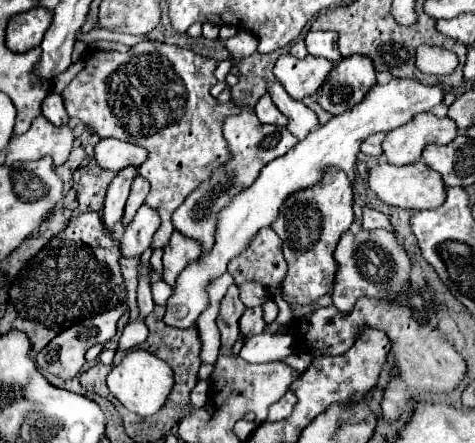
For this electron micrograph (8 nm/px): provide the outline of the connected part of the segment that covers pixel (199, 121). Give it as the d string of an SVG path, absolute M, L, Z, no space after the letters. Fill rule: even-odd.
M145 40L131 46L127 52L97 50L95 54L87 54L85 68L71 80L71 84L61 94L65 100L67 114L71 118L79 118L83 124L95 130L101 138L117 138L117 140L133 142L147 148L149 160L143 164L143 168L139 168L139 174L151 182L151 192L145 204L157 210L161 218L161 226L153 236L151 250L167 246L175 230L171 224L171 214L181 206L187 194L197 188L197 184L209 178L209 170L213 170L213 166L219 166L221 162L229 160L229 150L221 134L221 124L223 124L223 118L229 114L235 114L237 108L233 102L217 104L215 98L209 94L209 90L217 82L213 76L215 66L217 66L217 60L203 58L195 54L193 50Z

